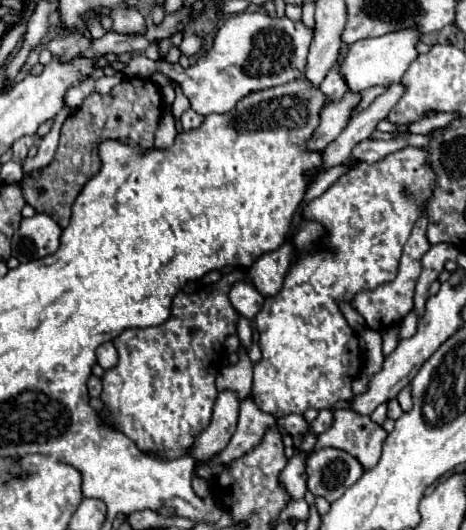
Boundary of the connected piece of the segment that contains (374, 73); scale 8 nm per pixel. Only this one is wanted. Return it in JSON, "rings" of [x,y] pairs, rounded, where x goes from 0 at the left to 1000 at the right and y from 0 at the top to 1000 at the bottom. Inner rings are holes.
{"rings":[[[873,51],[856,55],[843,62],[826,62],[818,70],[796,70],[796,74],[775,74],[749,89],[749,100],[740,115],[732,119],[732,138],[749,160],[753,172],[783,172],[805,160],[839,160],[856,157],[878,123],[899,108],[895,100],[895,81],[899,81],[899,55]]]}

